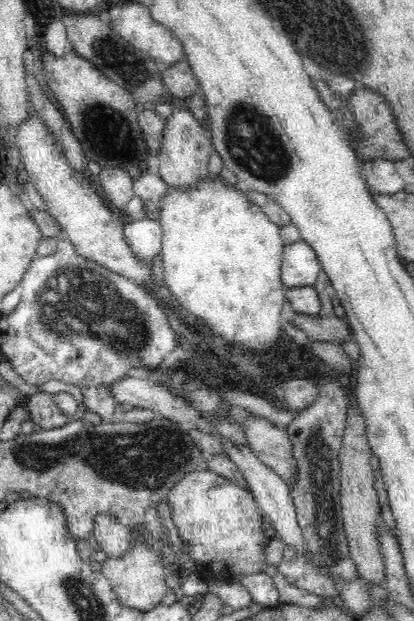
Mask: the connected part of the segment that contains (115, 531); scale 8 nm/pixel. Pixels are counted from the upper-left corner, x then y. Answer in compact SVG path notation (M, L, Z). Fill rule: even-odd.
M104 513L95 516L92 536L95 547L99 547L110 557L124 556L133 545L136 529L117 521L111 514Z

